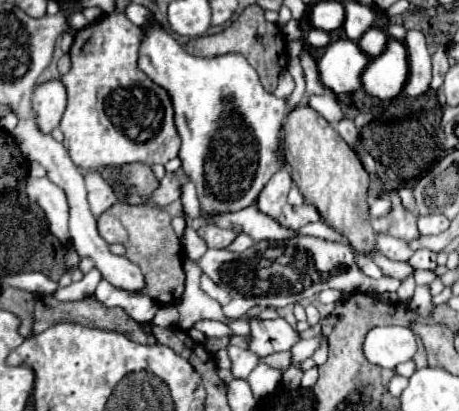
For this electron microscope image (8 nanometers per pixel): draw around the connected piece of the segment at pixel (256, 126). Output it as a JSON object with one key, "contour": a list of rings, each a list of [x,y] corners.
{"contour":[[[160,25],[150,29],[146,33],[146,39],[142,41],[140,51],[140,69],[154,79],[160,87],[164,87],[174,105],[174,121],[178,135],[182,139],[180,147],[180,159],[184,173],[194,181],[198,201],[200,201],[200,217],[206,221],[212,221],[216,215],[222,213],[234,213],[240,209],[246,209],[250,205],[256,205],[260,191],[266,187],[266,183],[272,179],[274,173],[278,173],[286,159],[282,155],[282,123],[288,113],[286,101],[278,99],[276,95],[264,91],[256,69],[242,57],[242,55],[220,55],[212,59],[198,59],[190,55],[184,47],[176,43],[176,39],[166,33]]]}

